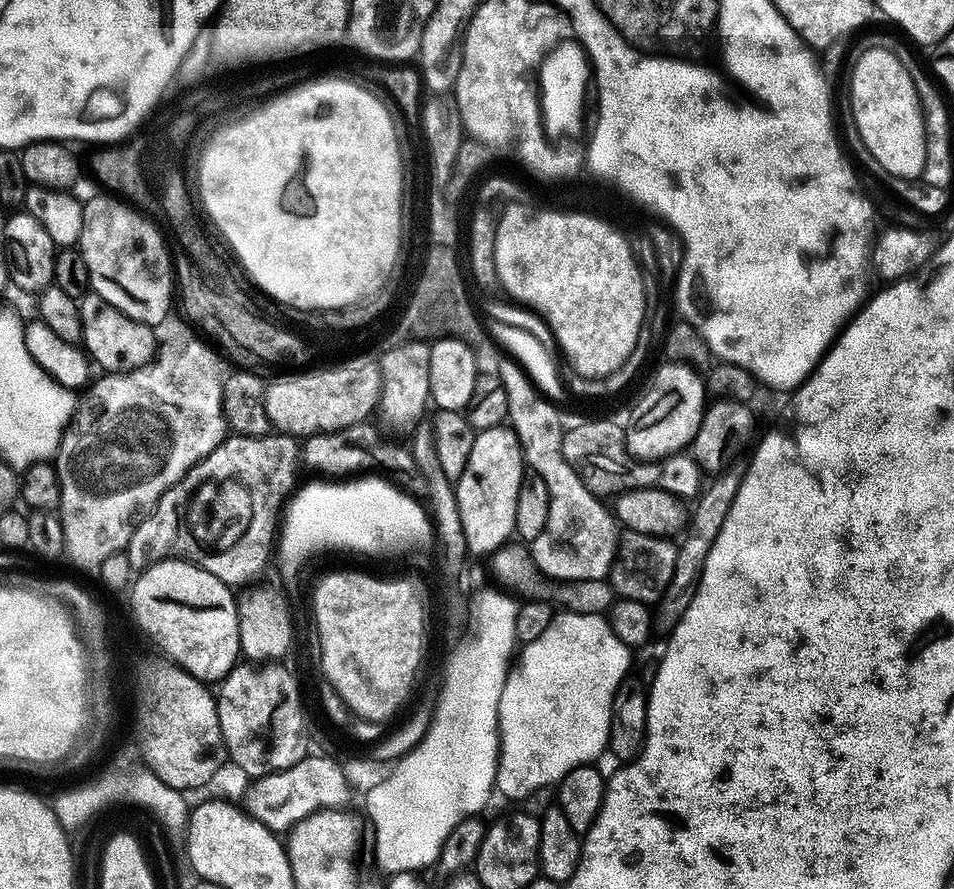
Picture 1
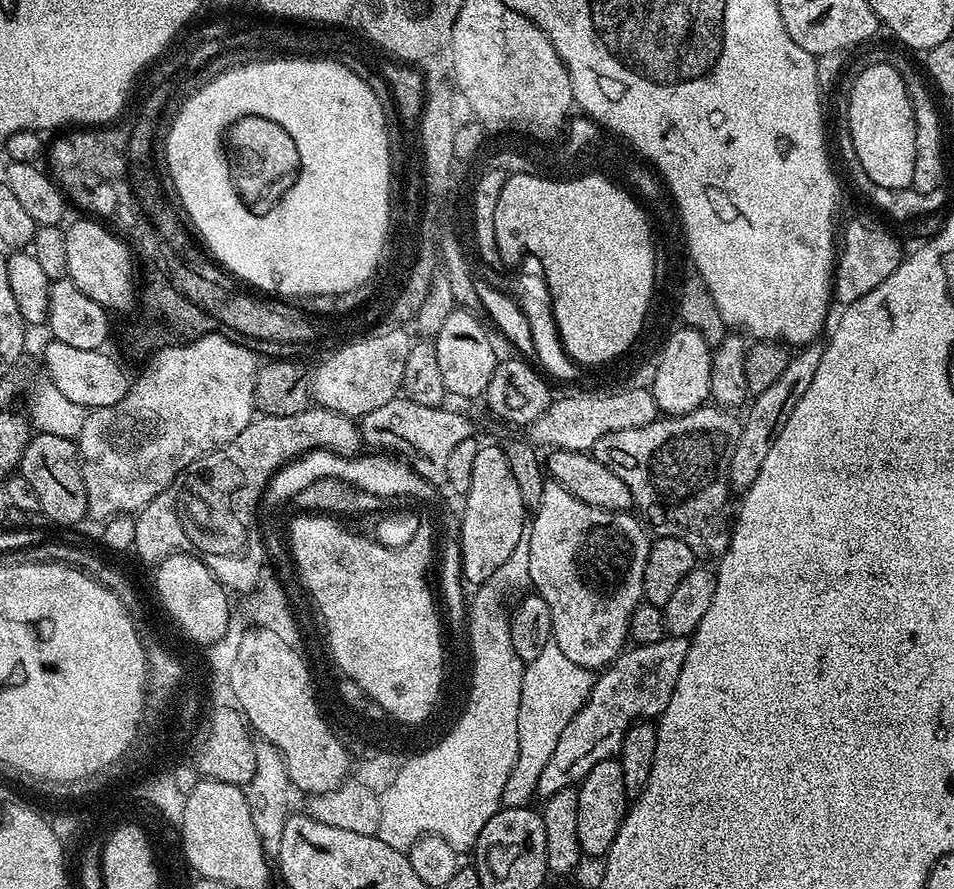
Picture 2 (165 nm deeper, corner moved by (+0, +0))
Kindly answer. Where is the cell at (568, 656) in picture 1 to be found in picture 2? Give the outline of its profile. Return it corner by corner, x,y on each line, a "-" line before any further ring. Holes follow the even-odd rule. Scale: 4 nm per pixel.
555,642
548,644
534,662
526,665
518,706
518,758
506,778
506,786
502,786
500,802
503,807
526,808
533,803
538,778
542,778
542,770
546,770
546,762
550,762
550,754
554,754
562,730
566,730
568,723
588,701
593,689
593,669
570,662

